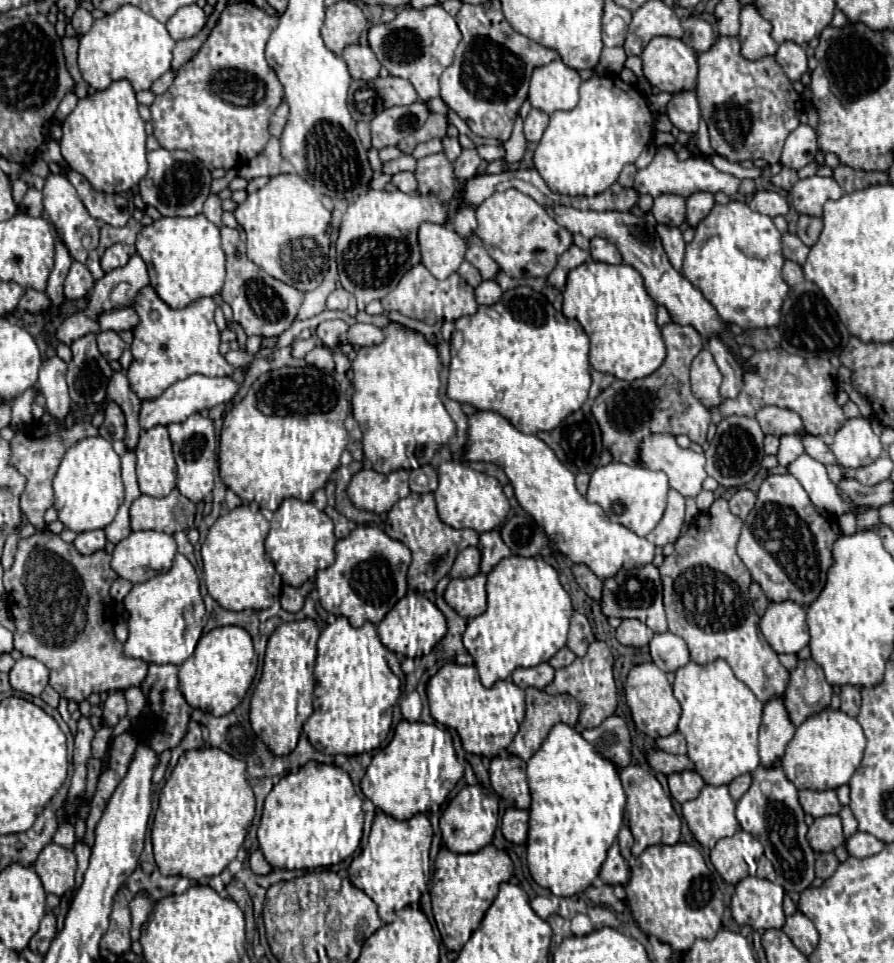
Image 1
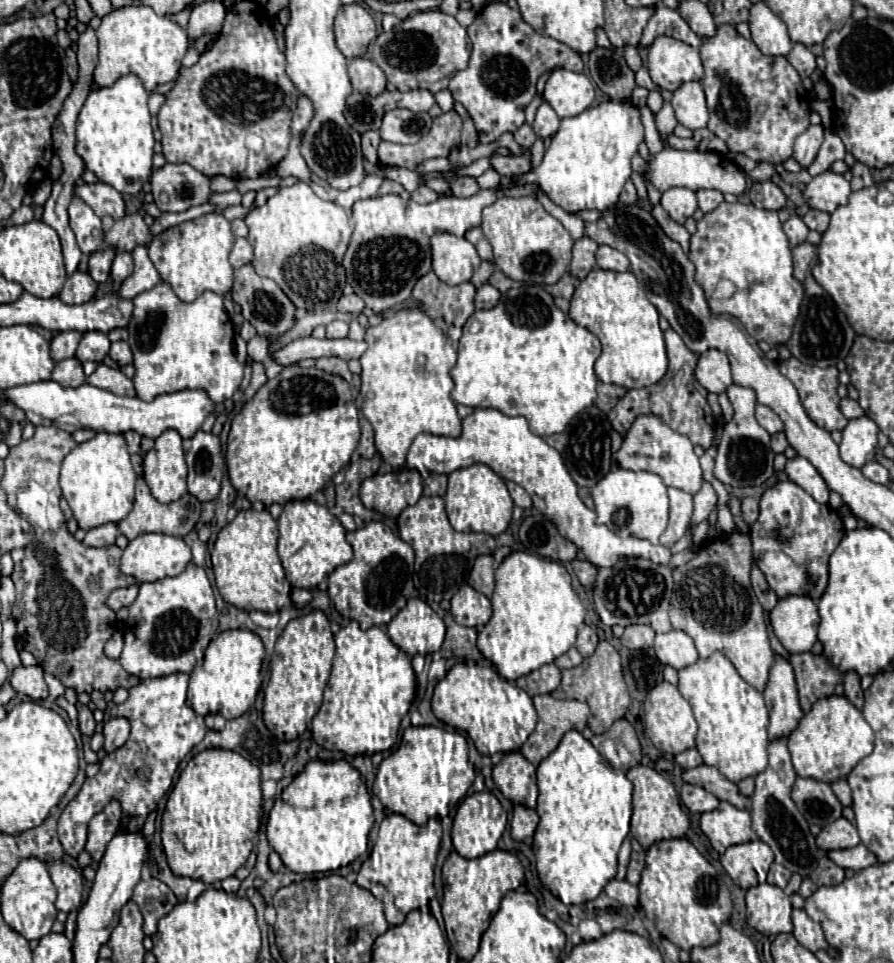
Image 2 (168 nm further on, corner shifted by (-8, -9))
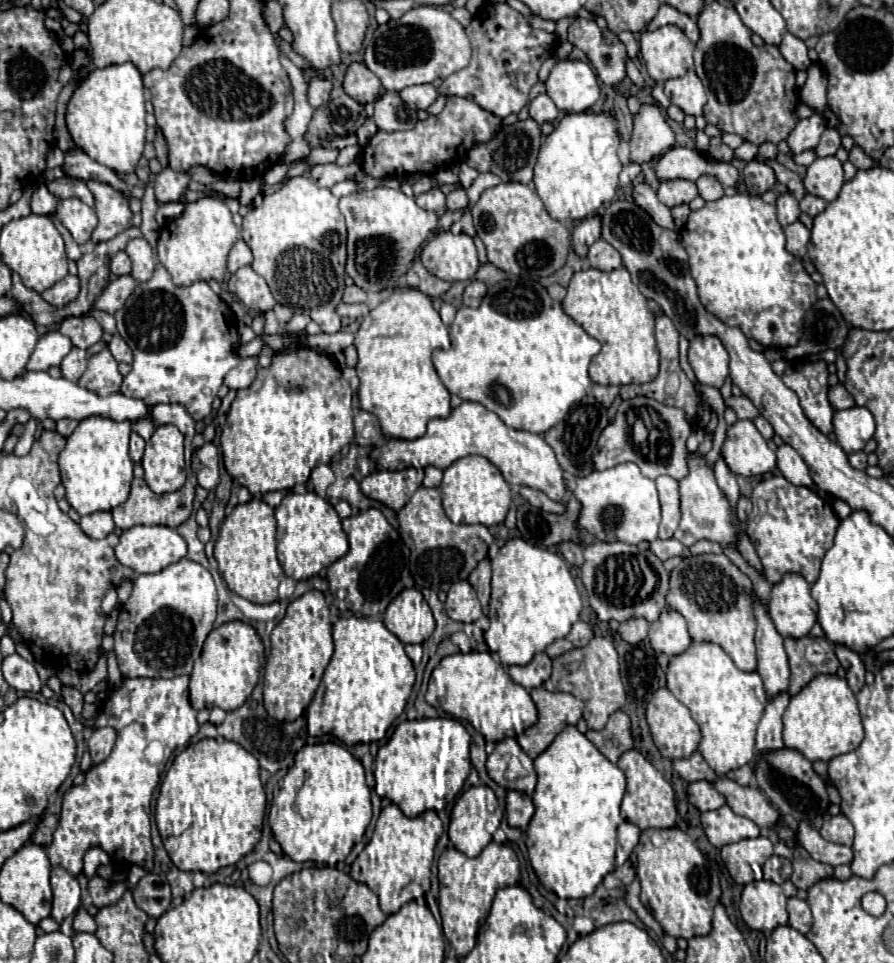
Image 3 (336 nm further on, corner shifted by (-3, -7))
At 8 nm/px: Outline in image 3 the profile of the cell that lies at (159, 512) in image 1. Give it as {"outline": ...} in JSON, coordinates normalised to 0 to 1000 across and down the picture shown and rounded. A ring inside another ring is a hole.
{"outline":[[[150,496],[143,519],[136,525],[128,528],[125,536],[128,536],[128,544],[136,550],[143,550],[152,544],[163,544],[163,546],[174,546],[177,544],[177,546],[199,548],[215,534],[215,521],[217,521],[217,503],[213,498],[201,509],[197,509],[192,513],[172,513],[159,496]]]}

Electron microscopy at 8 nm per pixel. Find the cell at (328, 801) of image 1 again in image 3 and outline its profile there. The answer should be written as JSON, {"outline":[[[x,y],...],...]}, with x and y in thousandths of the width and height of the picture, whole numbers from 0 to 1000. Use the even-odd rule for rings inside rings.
{"outline":[[[365,771],[365,773],[340,775],[331,783],[329,795],[311,812],[311,820],[306,825],[306,833],[304,833],[302,845],[300,845],[300,856],[304,860],[306,870],[311,872],[313,881],[315,881],[315,885],[324,893],[376,899],[405,872],[409,858],[414,856],[414,849],[416,849],[414,818],[409,816],[405,793],[385,775]]]}

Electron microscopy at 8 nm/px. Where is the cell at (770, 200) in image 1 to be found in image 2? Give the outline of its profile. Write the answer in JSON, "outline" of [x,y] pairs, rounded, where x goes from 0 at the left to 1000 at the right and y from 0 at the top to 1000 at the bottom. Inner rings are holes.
{"outline":[[[862,187],[856,189],[842,189],[840,191],[840,210],[849,212],[849,199],[851,199],[851,214],[858,218],[871,218],[878,214],[878,201],[874,199],[874,195],[869,191],[865,191]]]}

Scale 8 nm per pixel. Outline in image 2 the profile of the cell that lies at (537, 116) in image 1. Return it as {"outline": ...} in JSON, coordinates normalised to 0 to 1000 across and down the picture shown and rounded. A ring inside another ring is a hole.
{"outline":[[[607,106],[607,108],[603,110],[603,114],[601,114],[598,125],[596,125],[596,135],[598,135],[598,139],[601,139],[603,143],[612,145],[612,143],[616,143],[616,141],[623,137],[623,133],[625,133],[625,120],[621,118],[621,114],[619,114],[612,106]]]}

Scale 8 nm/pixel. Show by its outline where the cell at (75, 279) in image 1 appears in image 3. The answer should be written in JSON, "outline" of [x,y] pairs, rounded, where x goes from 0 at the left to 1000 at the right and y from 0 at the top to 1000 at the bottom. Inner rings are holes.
{"outline":[[[76,285],[76,287],[69,289],[67,293],[63,293],[58,299],[49,301],[49,303],[47,303],[47,309],[49,309],[54,316],[58,316],[58,318],[69,320],[69,318],[78,316],[81,312],[85,312],[87,303],[89,303],[89,291],[87,291],[87,287]]]}

